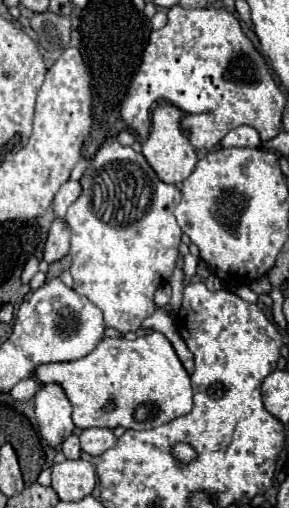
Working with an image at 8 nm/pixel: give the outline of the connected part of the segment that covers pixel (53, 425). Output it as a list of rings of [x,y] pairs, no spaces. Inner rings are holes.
[[[56,382],[42,384],[34,396],[36,420],[40,426],[40,436],[50,446],[60,446],[62,440],[72,434],[72,406],[64,388]]]

